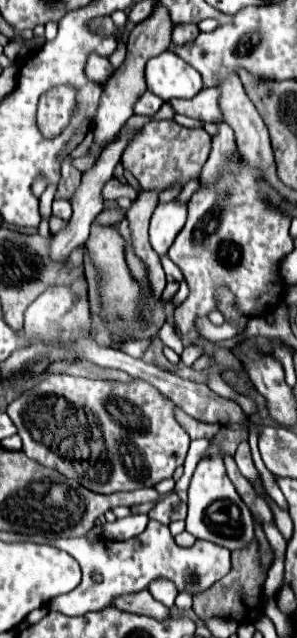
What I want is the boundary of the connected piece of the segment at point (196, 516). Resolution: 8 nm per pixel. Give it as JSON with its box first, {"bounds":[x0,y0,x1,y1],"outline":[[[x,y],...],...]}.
{"bounds":[186,456,256,550],"outline":[[[220,456],[200,460],[194,470],[194,476],[188,486],[186,530],[200,540],[210,540],[228,550],[242,550],[244,546],[250,546],[250,542],[256,540],[252,514],[248,506],[242,502],[242,498],[238,496],[230,478],[226,476],[224,462]]]}

